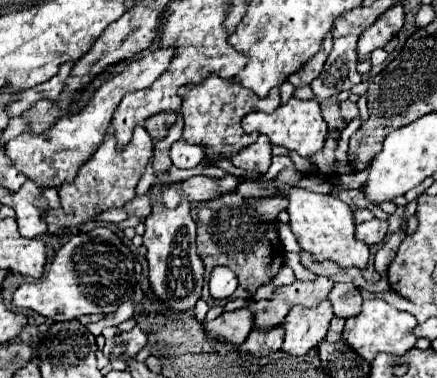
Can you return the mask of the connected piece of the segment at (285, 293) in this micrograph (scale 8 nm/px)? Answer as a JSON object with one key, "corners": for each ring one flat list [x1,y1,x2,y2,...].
{"corners":[[318,275,314,281,294,281,290,285,276,287,272,299,254,301,248,307,254,313,256,327,270,329,274,325,280,325,294,305,314,307,316,303,320,303,324,297,328,297,332,287,334,287,332,277]]}

